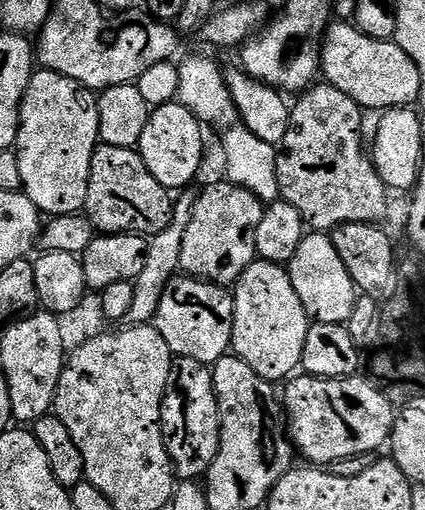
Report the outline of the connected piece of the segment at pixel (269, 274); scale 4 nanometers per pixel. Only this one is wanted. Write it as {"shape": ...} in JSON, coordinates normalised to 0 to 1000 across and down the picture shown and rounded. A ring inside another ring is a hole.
{"shape":[[[600,508],[548,559],[551,637],[546,690],[562,698],[612,741],[673,749],[704,727],[715,694],[715,663],[734,633],[727,616],[687,561],[680,531],[666,520]]]}

